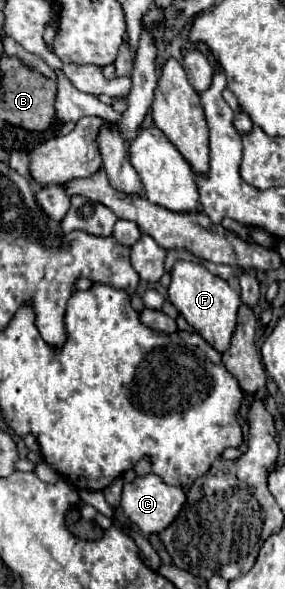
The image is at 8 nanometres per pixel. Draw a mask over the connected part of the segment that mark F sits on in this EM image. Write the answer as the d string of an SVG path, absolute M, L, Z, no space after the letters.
M177 261L171 271L171 285L169 285L169 301L177 307L177 311L185 317L185 321L207 341L211 347L215 347L219 353L223 353L229 347L237 309L241 305L239 293L229 287L229 283L211 271L207 271L203 265L193 261Z

